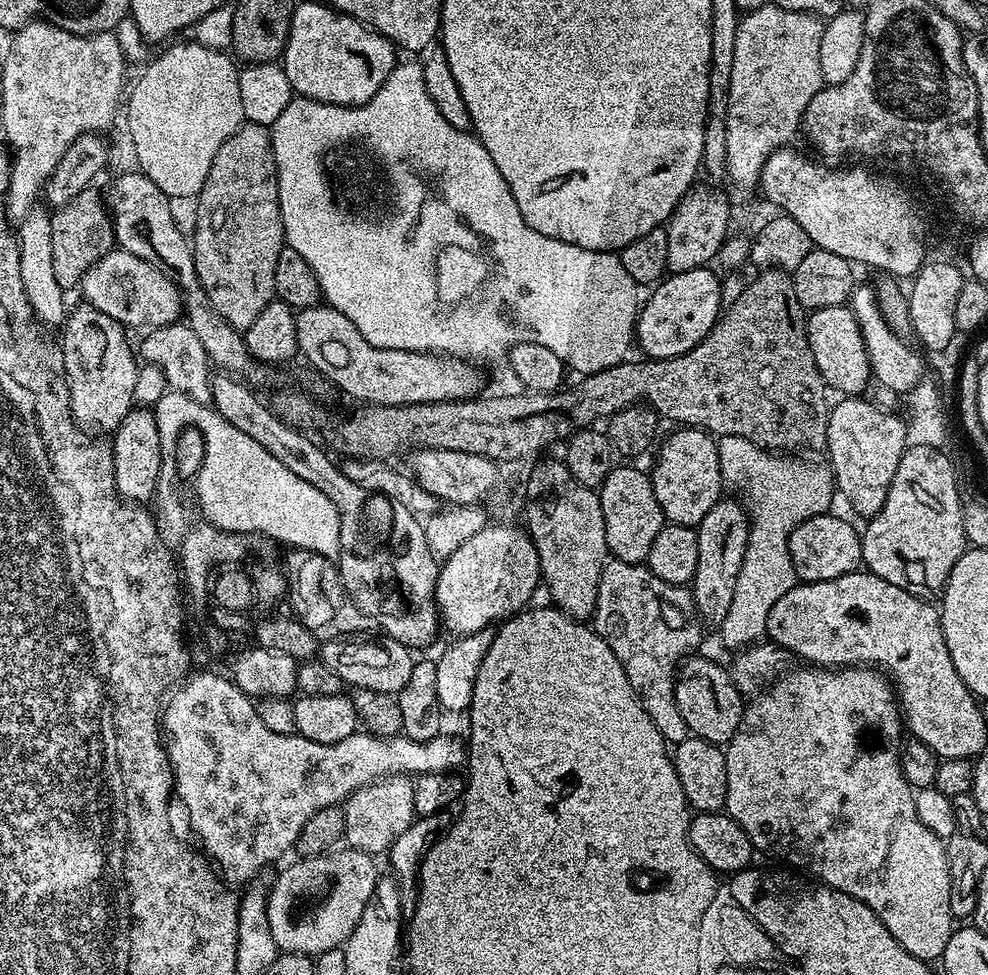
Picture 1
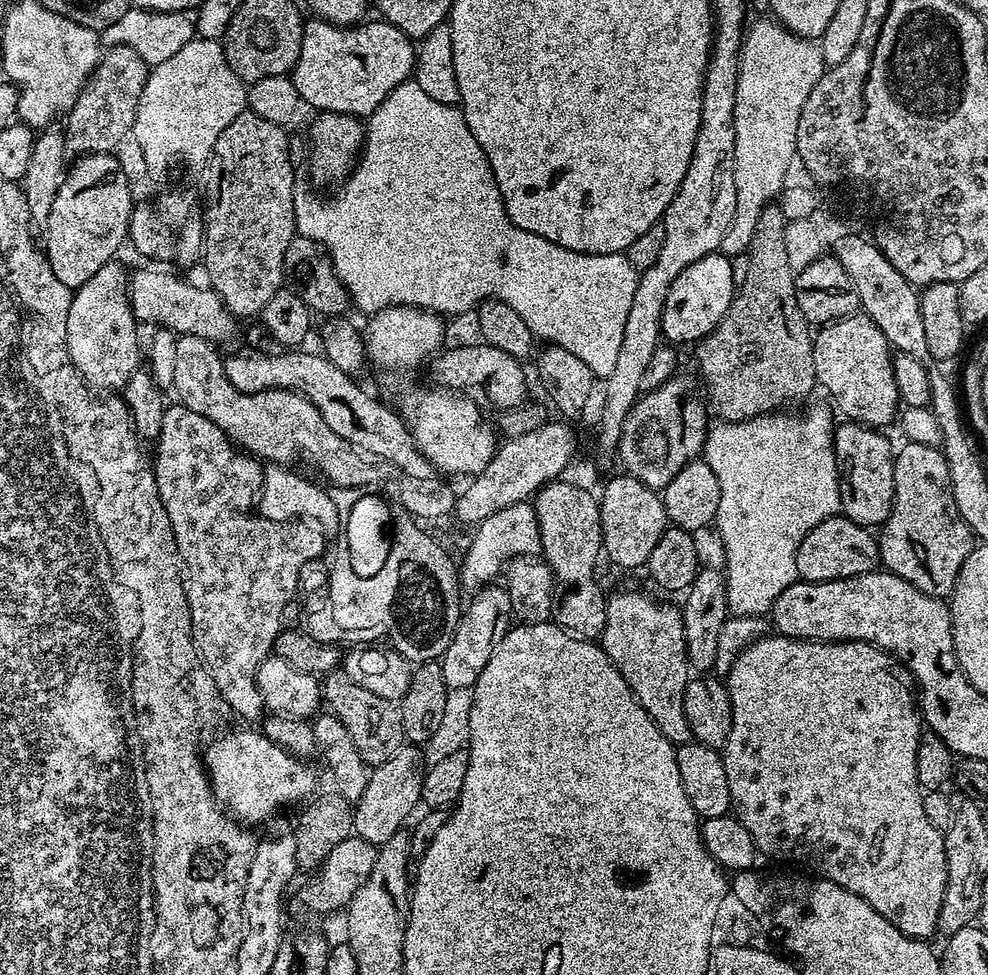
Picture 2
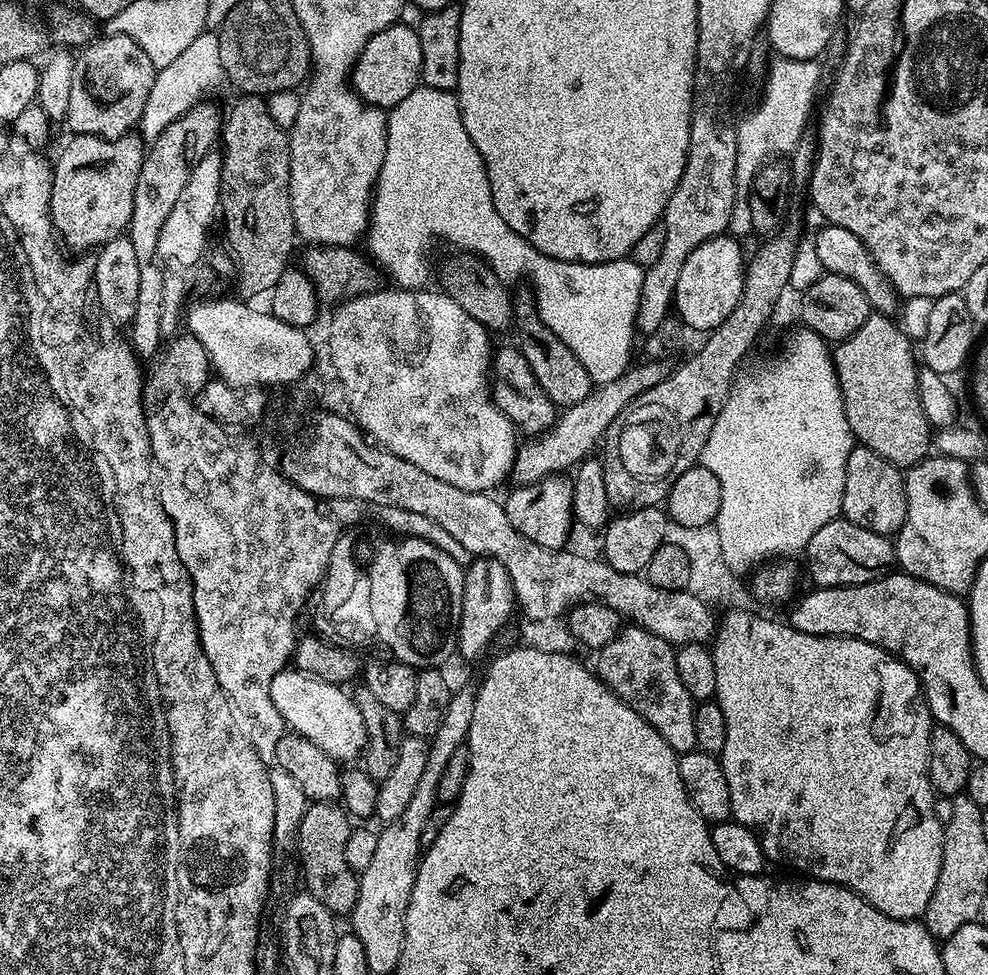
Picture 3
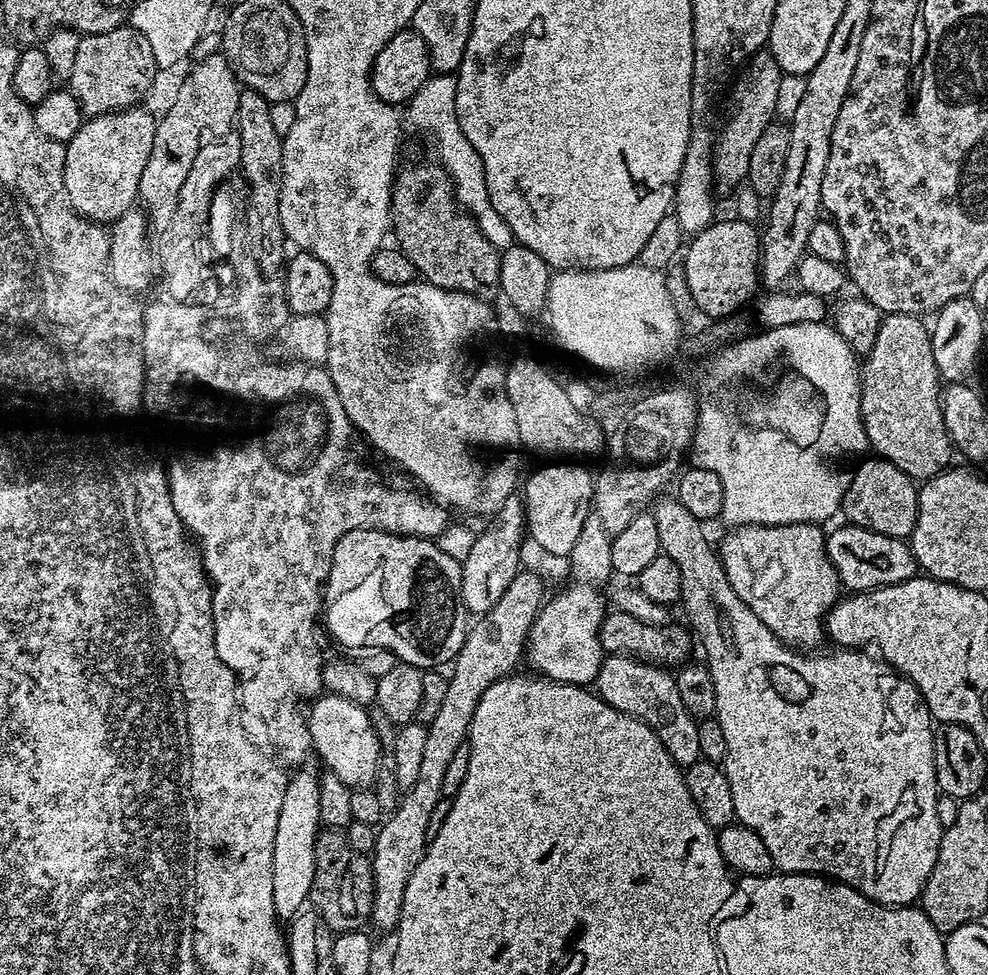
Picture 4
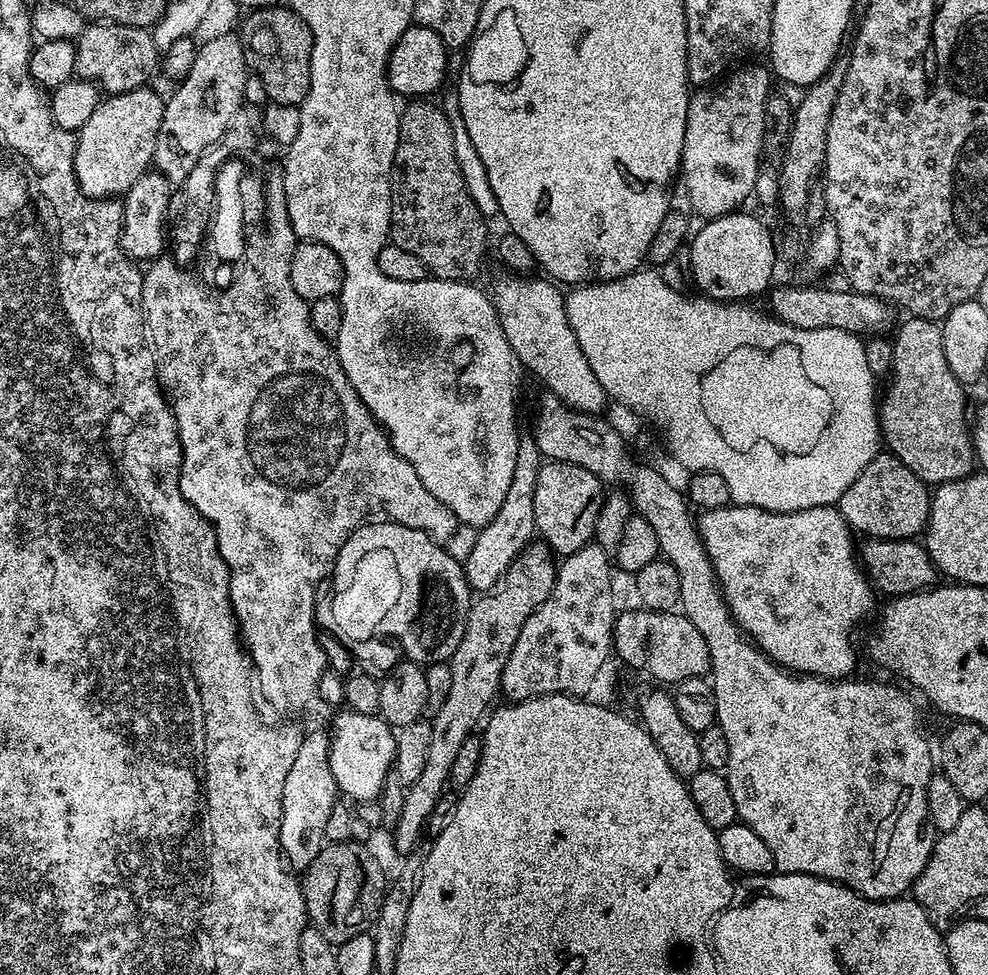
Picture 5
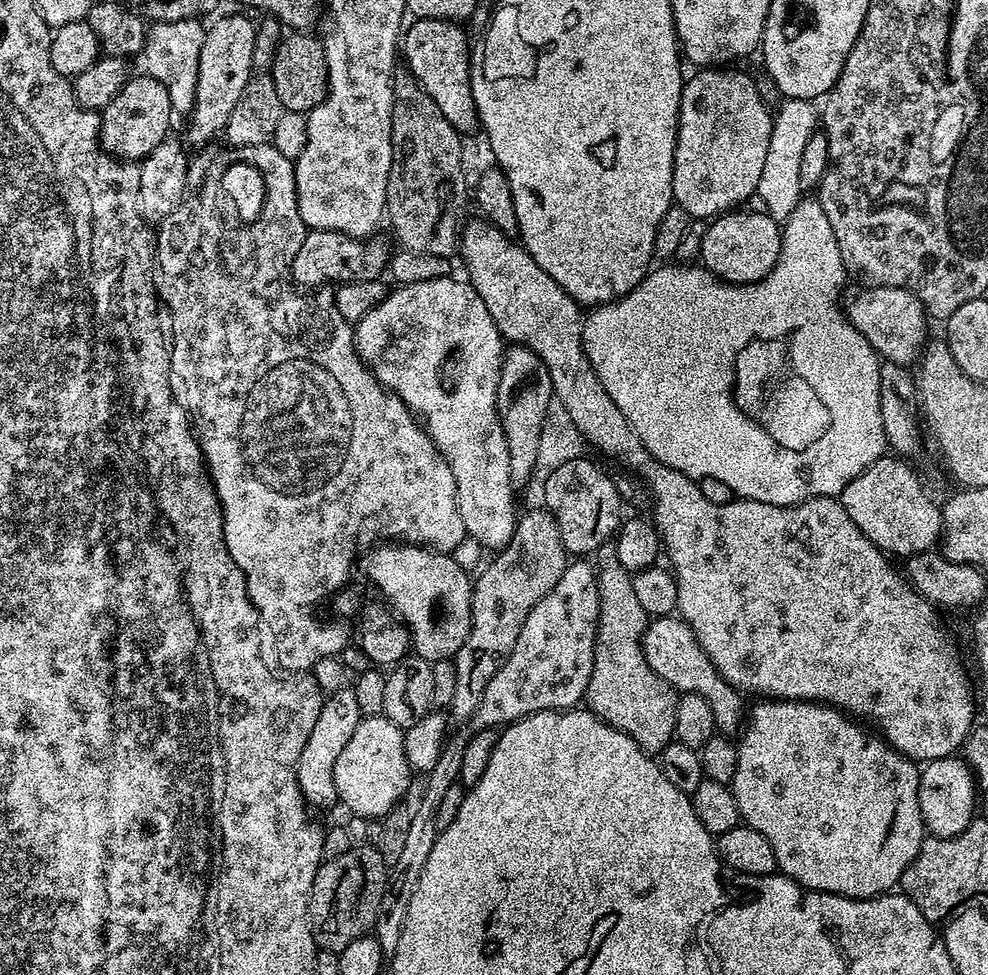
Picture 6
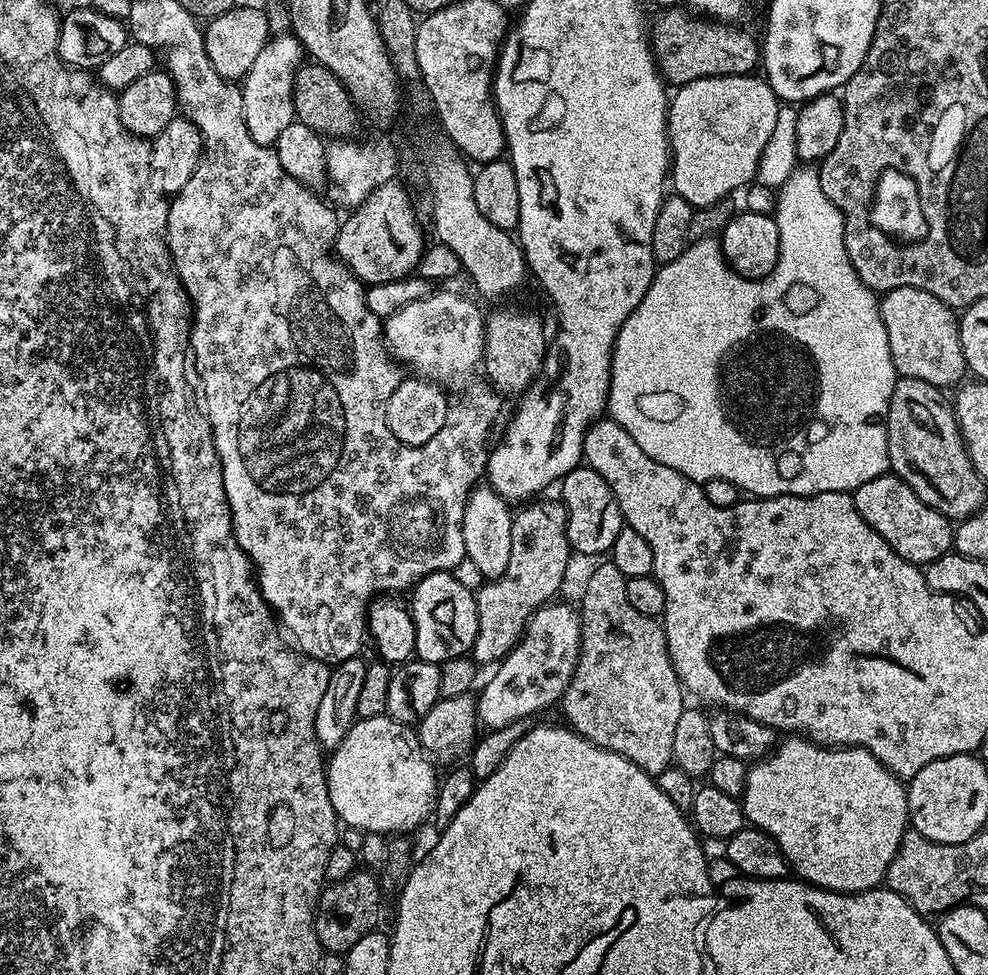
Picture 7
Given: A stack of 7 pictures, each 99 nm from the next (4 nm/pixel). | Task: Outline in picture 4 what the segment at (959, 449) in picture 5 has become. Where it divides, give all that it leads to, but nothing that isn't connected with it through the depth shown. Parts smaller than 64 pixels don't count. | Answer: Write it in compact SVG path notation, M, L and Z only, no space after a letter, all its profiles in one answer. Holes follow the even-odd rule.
M910 312L885 315L878 338L874 338L874 350L863 357L860 374L860 409L871 451L917 482L947 469L954 457L940 407L942 381L934 362L932 334L929 325L920 320Z

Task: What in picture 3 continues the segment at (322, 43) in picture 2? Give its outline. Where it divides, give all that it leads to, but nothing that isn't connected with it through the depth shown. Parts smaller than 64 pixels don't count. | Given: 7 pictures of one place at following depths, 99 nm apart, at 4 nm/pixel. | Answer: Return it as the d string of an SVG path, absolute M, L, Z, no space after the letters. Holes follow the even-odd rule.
M405 22L391 24L386 30L374 34L362 50L350 73L350 87L356 95L375 108L390 110L406 94L410 94L420 84L422 70L422 42L419 31Z

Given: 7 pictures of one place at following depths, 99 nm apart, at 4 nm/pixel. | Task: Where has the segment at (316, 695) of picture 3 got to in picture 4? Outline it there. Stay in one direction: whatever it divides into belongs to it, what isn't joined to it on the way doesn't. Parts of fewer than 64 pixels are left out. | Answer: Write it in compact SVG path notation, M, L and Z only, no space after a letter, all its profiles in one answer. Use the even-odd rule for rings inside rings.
M331 694L321 695L311 701L310 707L306 712L306 732L312 738L312 746L315 755L320 755L320 760L325 765L327 771L338 774L338 778L353 790L363 789L371 785L376 779L376 772L380 769L380 736L372 729L372 720L367 716L365 709L361 705L350 702L341 696Z

